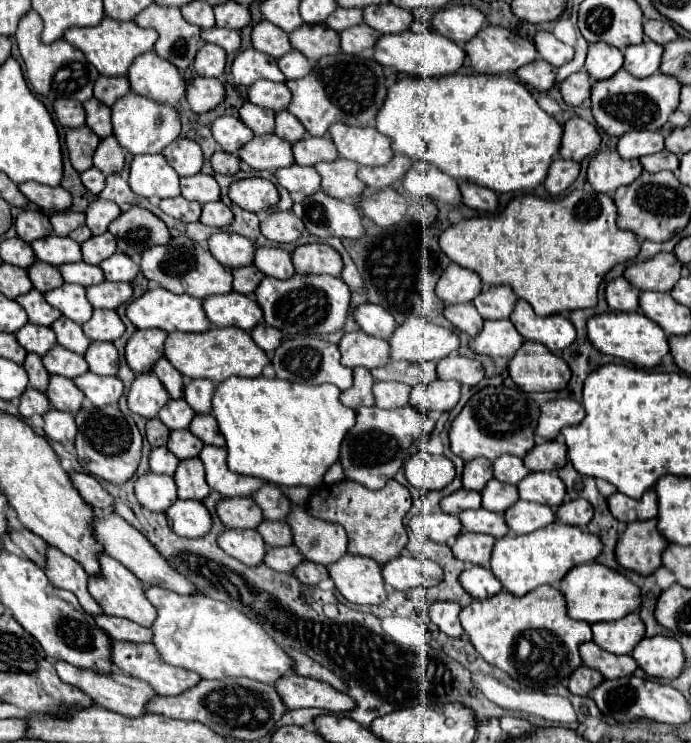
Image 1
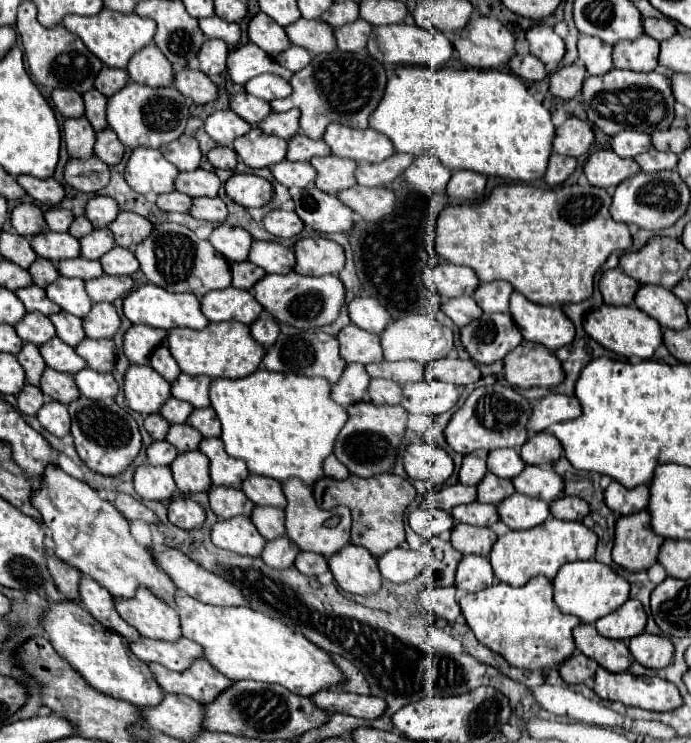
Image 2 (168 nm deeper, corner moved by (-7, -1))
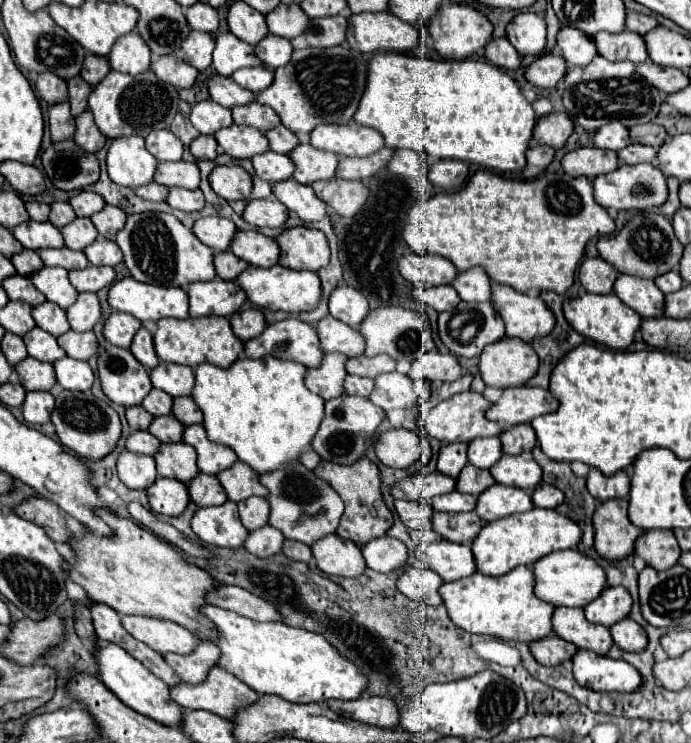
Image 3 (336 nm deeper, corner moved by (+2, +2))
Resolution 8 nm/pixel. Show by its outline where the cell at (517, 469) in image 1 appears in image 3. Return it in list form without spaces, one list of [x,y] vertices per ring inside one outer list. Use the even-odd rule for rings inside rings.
[[[486,436],[468,444],[468,462],[476,468],[490,468],[502,456],[502,444],[498,436]]]

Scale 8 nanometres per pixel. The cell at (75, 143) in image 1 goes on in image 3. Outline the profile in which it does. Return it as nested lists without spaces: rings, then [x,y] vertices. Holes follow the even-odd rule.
[[[58,102],[58,104],[50,106],[48,128],[50,128],[52,142],[68,140],[68,138],[74,136],[76,126],[74,126],[74,116],[70,114],[70,104],[68,102]]]

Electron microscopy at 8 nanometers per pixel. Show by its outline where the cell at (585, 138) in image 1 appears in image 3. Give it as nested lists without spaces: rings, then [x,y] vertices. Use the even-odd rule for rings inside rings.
[[[552,112],[540,116],[534,126],[534,140],[538,144],[546,144],[550,148],[562,148],[572,134],[574,124],[564,112]]]

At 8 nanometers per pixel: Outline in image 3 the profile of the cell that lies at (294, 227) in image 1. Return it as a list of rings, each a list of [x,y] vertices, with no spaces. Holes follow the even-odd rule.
[[[264,198],[264,200],[250,200],[244,208],[242,218],[256,228],[276,228],[282,226],[288,218],[288,210],[282,202],[274,198]]]

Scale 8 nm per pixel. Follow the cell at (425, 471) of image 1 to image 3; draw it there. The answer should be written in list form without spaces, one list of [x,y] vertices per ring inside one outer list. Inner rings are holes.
[[[390,428],[382,432],[374,444],[376,456],[384,466],[408,468],[414,462],[426,464],[432,456],[430,448],[406,428]]]

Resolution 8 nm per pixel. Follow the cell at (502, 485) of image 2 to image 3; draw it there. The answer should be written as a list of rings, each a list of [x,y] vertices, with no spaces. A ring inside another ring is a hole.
[[[466,464],[466,468],[462,468],[460,476],[456,478],[456,490],[478,496],[486,488],[490,488],[494,482],[496,480],[488,470],[480,470],[480,468],[474,468],[472,464]]]

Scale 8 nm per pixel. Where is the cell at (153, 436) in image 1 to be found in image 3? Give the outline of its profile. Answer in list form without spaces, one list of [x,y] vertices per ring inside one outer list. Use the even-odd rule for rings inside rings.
[[[130,406],[126,408],[126,420],[132,430],[148,430],[152,416],[142,406]]]

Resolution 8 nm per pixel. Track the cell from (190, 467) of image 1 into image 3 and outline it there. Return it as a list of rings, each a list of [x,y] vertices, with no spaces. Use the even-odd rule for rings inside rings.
[[[186,442],[162,444],[162,448],[158,448],[154,454],[154,460],[158,476],[164,478],[178,478],[188,484],[198,474],[194,448],[190,448]]]

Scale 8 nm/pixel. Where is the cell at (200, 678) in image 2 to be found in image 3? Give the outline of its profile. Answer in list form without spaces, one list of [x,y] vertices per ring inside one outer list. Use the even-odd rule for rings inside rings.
[[[220,666],[210,670],[206,682],[180,684],[172,688],[170,696],[186,710],[208,710],[226,720],[234,720],[240,708],[246,708],[260,698],[258,692]]]

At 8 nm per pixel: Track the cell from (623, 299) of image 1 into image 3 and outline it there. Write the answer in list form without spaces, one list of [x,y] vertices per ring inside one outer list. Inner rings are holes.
[[[586,258],[580,264],[578,278],[582,286],[592,294],[610,294],[614,280],[618,278],[618,272],[602,258]]]

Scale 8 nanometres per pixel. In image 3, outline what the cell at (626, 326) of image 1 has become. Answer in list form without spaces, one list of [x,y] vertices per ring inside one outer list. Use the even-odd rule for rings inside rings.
[[[582,292],[576,298],[566,298],[564,300],[564,316],[576,332],[580,332],[582,336],[586,336],[602,346],[614,348],[614,350],[628,348],[634,342],[634,334],[642,322],[638,312],[634,312],[632,308],[622,304],[622,300],[618,300],[618,296],[614,296],[614,294],[590,294],[590,292]]]

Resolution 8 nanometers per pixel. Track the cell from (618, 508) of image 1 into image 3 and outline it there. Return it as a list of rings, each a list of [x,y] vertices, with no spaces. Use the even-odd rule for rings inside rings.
[[[590,468],[586,476],[586,488],[598,502],[604,502],[610,498],[628,498],[630,476],[624,470],[616,472],[614,476],[604,476],[596,468]]]

